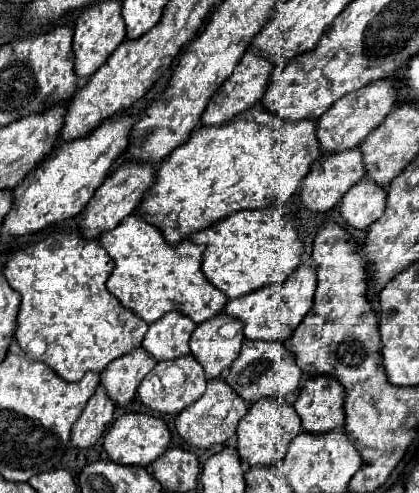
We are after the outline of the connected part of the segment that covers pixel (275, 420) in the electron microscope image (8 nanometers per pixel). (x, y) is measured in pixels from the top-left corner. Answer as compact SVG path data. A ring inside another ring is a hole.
M263 398L263 402L255 402L249 408L247 416L239 422L237 452L239 452L241 460L247 462L249 466L259 466L259 464L273 466L275 462L285 458L291 440L299 432L301 432L301 418L293 410L293 406L289 406L287 402L275 402L275 398Z

